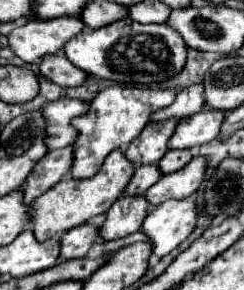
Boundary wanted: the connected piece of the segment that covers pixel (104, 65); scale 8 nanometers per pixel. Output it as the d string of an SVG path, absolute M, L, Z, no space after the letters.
M125 18L93 32L83 30L63 46L63 54L91 76L147 86L179 74L187 58L187 46L167 24L139 24Z

